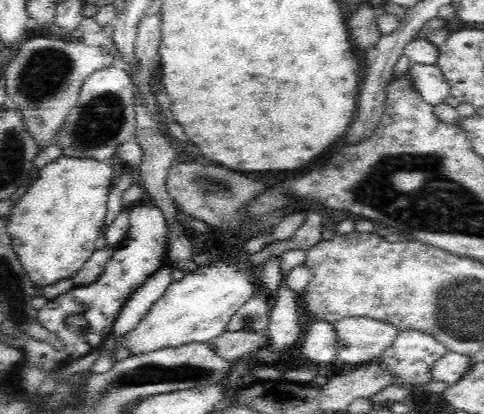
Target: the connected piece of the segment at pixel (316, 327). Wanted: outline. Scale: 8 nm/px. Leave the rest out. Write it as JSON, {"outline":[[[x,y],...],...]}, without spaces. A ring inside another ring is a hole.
{"outline":[[[318,321],[310,324],[308,333],[301,343],[301,353],[307,362],[317,364],[332,364],[337,360],[338,337],[334,324]]]}

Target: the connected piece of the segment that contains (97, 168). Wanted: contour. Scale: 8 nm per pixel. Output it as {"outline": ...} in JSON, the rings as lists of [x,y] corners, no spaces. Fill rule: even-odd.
{"outline":[[[60,155],[43,166],[39,178],[30,184],[25,195],[15,202],[7,218],[8,234],[18,260],[39,292],[44,286],[52,286],[64,278],[73,277],[96,250],[94,242],[100,236],[106,218],[108,188],[113,185],[113,172],[108,160]]]}

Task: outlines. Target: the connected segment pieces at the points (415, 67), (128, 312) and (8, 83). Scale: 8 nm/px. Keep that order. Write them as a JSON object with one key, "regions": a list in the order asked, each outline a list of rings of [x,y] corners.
{"regions":[[[[411,63],[407,72],[424,101],[436,106],[451,96],[450,85],[437,64]]],[[[165,264],[132,293],[114,321],[112,334],[124,337],[136,330],[152,305],[162,298],[166,288],[172,284],[172,271],[173,268]]],[[[36,36],[19,44],[16,57],[4,68],[1,84],[6,88],[10,103],[20,109],[28,132],[42,151],[53,144],[56,133],[64,126],[69,112],[79,101],[85,80],[92,72],[108,68],[116,62],[102,45],[86,45],[77,40]]]]}

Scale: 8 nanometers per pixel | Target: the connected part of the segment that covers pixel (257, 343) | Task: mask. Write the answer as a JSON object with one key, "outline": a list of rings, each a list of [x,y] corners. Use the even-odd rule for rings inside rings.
{"outline":[[[240,330],[239,332],[224,332],[211,341],[214,353],[224,357],[226,361],[237,361],[250,357],[256,351],[266,348],[270,342],[267,334]]]}

